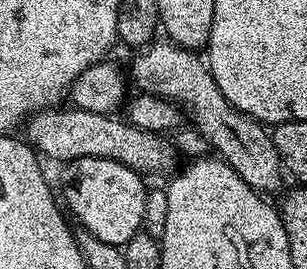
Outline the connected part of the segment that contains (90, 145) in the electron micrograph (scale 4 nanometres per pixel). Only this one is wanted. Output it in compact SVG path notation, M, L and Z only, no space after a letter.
M53 107L41 109L27 118L28 134L26 140L37 154L49 157L52 161L67 163L83 157L105 157L114 159L130 167L135 173L164 173L172 165L174 150L161 134L147 133L138 127L129 125L127 120L106 113L95 114L81 108Z

